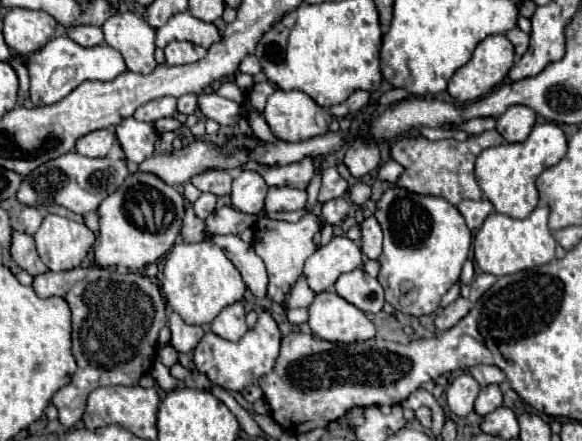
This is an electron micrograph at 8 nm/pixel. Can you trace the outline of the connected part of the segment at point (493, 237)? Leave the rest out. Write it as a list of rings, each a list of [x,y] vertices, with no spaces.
[[[544,203],[538,205],[526,219],[512,219],[502,213],[490,213],[474,235],[474,257],[478,267],[494,277],[504,277],[550,263],[554,259],[556,241],[548,227],[548,213],[550,209]]]

